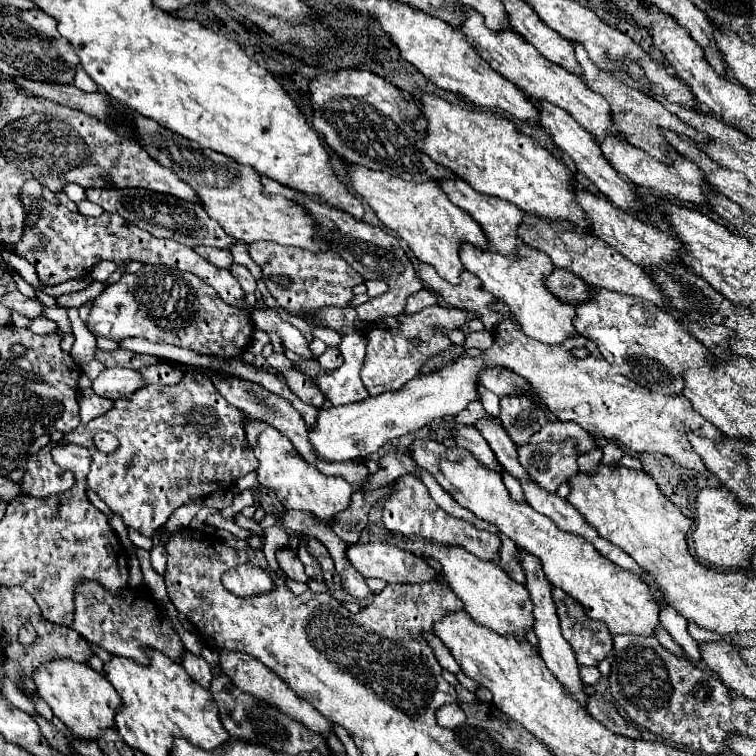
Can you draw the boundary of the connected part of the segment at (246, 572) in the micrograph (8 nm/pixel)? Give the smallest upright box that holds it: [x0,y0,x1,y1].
[223,563,273,597]

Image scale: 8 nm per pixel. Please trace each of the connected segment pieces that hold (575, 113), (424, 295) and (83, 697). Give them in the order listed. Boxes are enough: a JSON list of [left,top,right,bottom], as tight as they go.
[[459,5,617,141],[405,289,437,315],[33,659,121,739]]

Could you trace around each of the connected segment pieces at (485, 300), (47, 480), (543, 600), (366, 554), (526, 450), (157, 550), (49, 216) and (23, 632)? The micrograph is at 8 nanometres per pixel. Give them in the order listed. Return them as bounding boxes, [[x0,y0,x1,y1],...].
[[419,261,499,331],[21,445,75,497],[517,549,587,705],[347,543,441,583],[517,439,579,493],[151,543,167,577],[17,199,243,307],[17,623,37,647]]

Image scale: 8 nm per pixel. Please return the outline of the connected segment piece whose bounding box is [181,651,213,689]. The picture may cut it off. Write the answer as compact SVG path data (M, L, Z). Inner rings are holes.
M183 651L183 655L181 655L181 665L183 665L183 669L193 677L193 681L197 681L201 687L209 687L209 683L211 683L211 677L213 677L213 673L211 673L211 669L209 669L209 665L207 665L207 661L203 659L203 657L199 657L199 655L193 655L191 651Z

